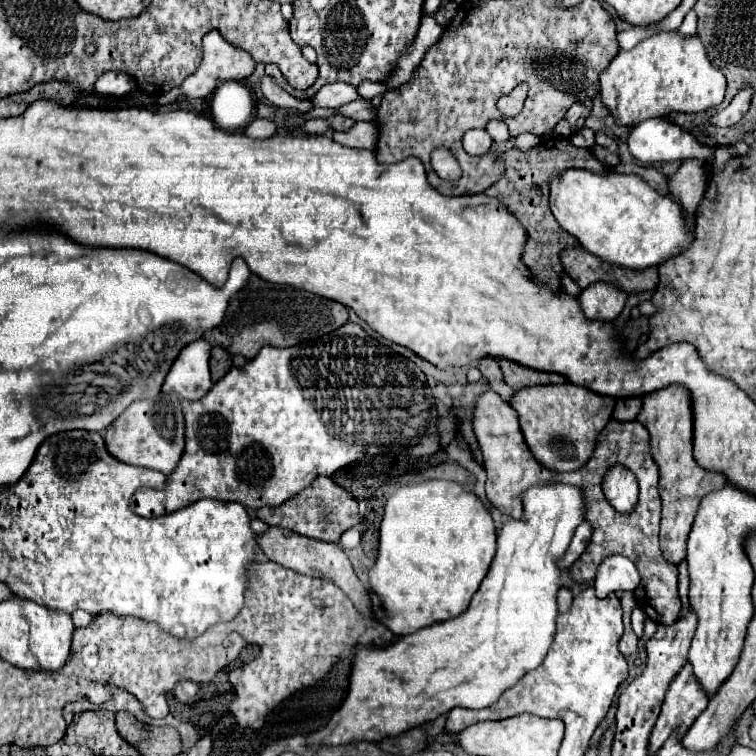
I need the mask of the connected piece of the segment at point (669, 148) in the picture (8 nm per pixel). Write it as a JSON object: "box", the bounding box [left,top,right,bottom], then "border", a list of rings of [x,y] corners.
{"box":[629,119,691,163],"border":[[[649,119],[633,127],[629,151],[643,163],[679,161],[681,147],[691,145],[691,135],[667,119]]]}

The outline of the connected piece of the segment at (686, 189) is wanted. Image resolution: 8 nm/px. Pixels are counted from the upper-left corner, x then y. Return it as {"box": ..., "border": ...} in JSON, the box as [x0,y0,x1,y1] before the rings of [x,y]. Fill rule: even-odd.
{"box":[669,159,707,213],"border":[[[687,159],[675,173],[675,177],[669,179],[669,191],[681,199],[687,213],[695,213],[699,201],[703,199],[705,185],[707,185],[705,163],[699,159]]]}

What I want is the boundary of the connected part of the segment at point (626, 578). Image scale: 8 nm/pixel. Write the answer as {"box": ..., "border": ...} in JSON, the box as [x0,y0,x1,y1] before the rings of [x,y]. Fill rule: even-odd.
{"box":[595,557,639,597],"border":[[[607,557],[599,569],[597,569],[597,577],[595,577],[595,591],[597,597],[607,597],[609,593],[623,593],[623,591],[635,591],[639,585],[639,573],[637,567],[633,565],[633,561],[629,561],[627,557]]]}

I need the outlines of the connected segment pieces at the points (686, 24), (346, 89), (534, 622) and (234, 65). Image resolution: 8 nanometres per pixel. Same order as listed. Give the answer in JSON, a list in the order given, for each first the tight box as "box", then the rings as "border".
[{"box":[677,11,697,37],"border":[[[689,11],[681,23],[681,27],[677,31],[681,31],[683,37],[691,37],[695,35],[695,25],[697,25],[697,17],[695,17],[695,11]]]},{"box":[311,83,359,109],"border":[[[333,83],[333,85],[325,85],[317,91],[317,95],[311,99],[315,107],[331,107],[331,109],[339,109],[351,101],[359,99],[357,87],[347,85],[347,83]]]},{"box":[311,485,585,745],"border":[[[573,485],[533,487],[523,493],[525,523],[511,519],[497,537],[497,555],[487,577],[475,593],[469,609],[455,619],[433,623],[411,635],[401,637],[387,649],[359,649],[353,661],[349,693],[343,705],[333,713],[329,723],[311,733],[311,745],[349,745],[353,741],[379,743],[385,737],[397,737],[413,727],[435,721],[453,707],[485,709],[493,705],[501,693],[511,689],[527,671],[541,665],[553,637],[557,621],[557,591],[559,567],[557,559],[567,551],[571,537],[583,521],[585,499],[581,489]]]},{"box":[165,29,255,105],"border":[[[213,29],[213,31],[209,31],[209,33],[203,37],[203,61],[201,61],[199,69],[197,69],[193,75],[189,75],[179,89],[173,89],[173,91],[169,91],[169,93],[165,95],[165,105],[167,105],[167,103],[173,103],[179,95],[185,95],[185,97],[191,97],[191,99],[207,97],[207,95],[211,95],[211,93],[215,91],[215,87],[217,87],[221,81],[241,81],[241,79],[249,77],[253,71],[255,71],[255,61],[253,61],[253,57],[251,57],[247,51],[243,51],[243,49],[227,43],[227,41],[221,37],[221,33],[219,33],[217,29]]]}]

